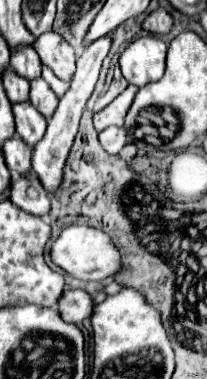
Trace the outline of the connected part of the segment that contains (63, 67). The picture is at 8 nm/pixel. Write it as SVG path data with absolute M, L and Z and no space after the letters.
M54 32L44 34L36 40L34 48L42 64L48 66L60 80L72 80L72 72L76 72L76 52L62 36Z

